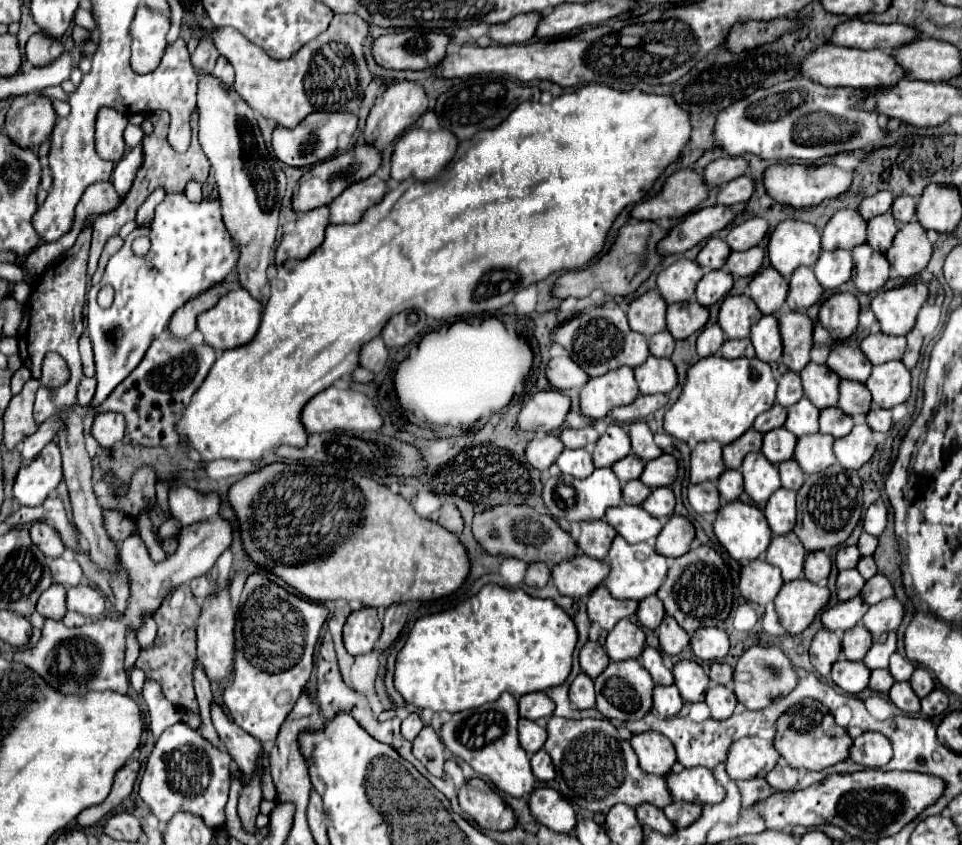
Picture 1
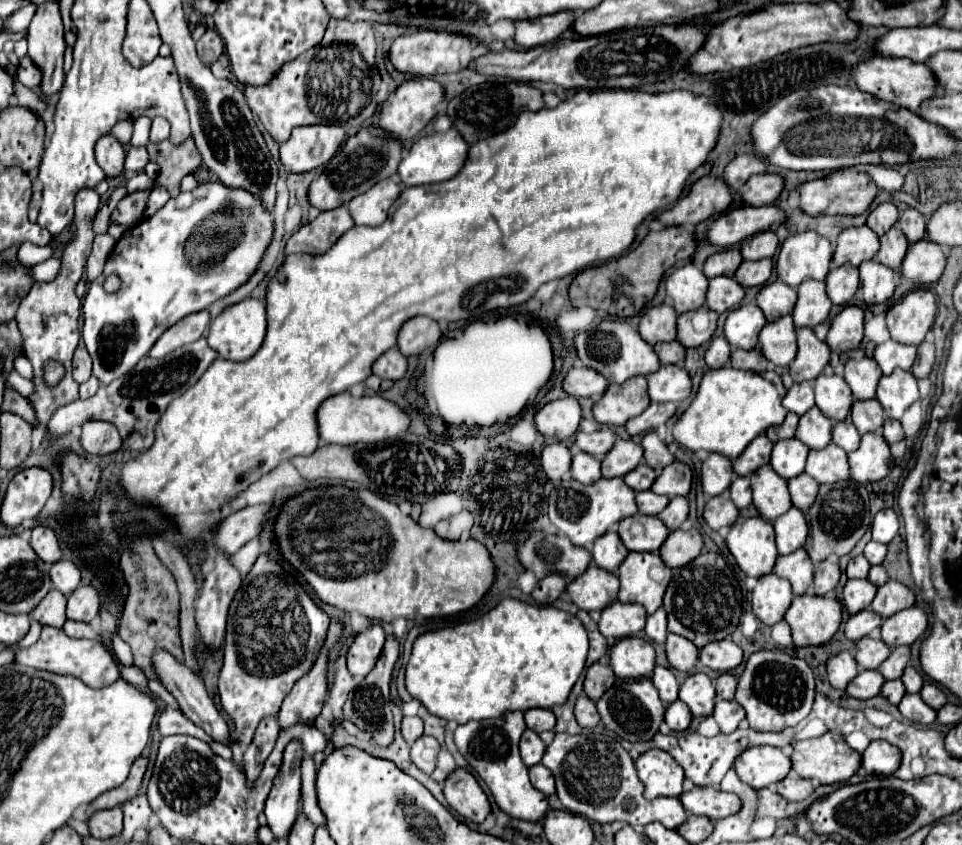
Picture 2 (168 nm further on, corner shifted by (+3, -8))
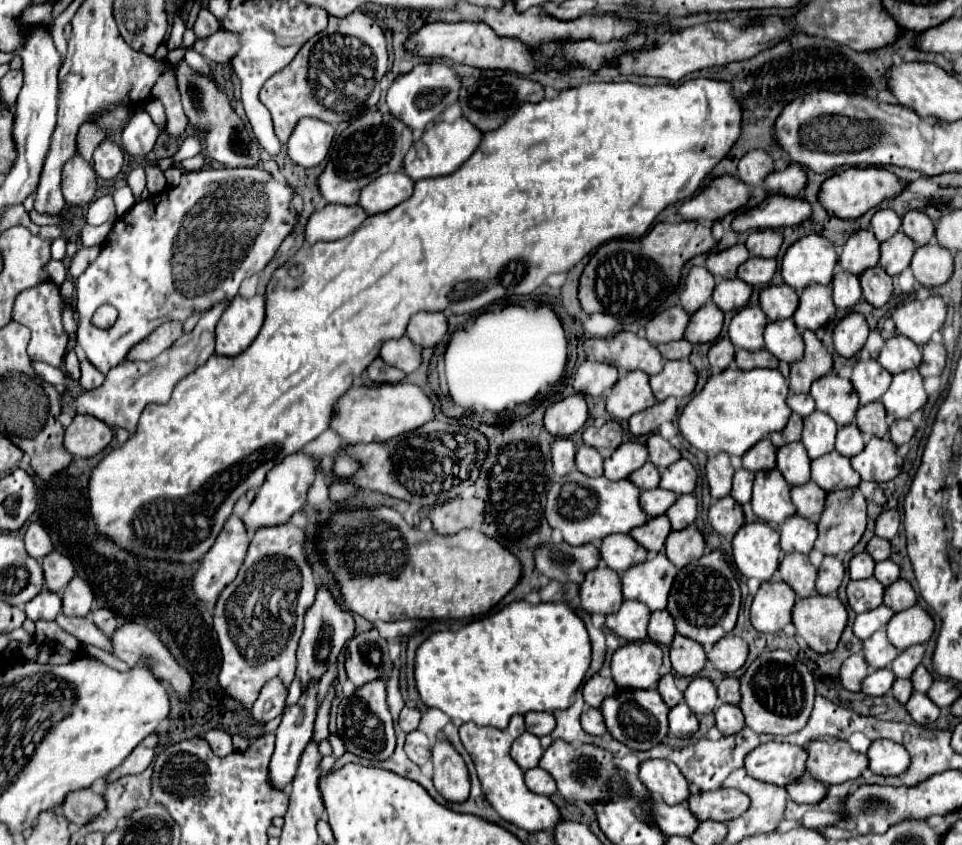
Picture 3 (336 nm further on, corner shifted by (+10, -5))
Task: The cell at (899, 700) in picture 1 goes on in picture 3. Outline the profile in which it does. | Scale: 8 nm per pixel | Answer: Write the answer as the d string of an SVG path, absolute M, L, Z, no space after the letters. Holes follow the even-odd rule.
M913 692L913 696L909 698L909 704L907 704L907 710L913 716L913 720L923 726L933 724L939 718L939 708L931 702L931 698L927 694Z

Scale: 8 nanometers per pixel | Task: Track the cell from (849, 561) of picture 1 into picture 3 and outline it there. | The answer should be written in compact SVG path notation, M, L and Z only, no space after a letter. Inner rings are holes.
M863 552L863 554L857 554L851 564L849 564L849 574L851 574L851 580L863 580L863 578L871 578L873 576L873 568L875 568L875 560Z

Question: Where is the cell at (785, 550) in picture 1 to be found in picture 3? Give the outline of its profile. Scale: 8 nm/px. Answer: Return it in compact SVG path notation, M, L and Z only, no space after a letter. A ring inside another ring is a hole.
M799 552L785 554L779 568L779 578L785 580L799 598L809 598L815 594L817 568L809 562L809 556L801 556Z

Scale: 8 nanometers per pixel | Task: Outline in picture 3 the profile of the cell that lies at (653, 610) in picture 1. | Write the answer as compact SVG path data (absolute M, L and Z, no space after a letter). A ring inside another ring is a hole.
M667 610L653 612L649 620L649 638L657 644L669 646L673 642L673 636L677 634L675 630L675 620Z

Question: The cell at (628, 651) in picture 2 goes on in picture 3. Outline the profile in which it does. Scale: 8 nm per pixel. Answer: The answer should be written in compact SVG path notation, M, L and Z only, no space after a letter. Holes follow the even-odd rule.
M631 642L621 646L611 658L611 674L619 688L627 690L647 690L655 688L661 674L663 652L651 642Z

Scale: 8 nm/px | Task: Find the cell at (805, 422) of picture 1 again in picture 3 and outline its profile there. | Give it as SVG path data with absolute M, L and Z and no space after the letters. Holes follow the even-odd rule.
M813 412L813 416L805 418L801 442L805 444L811 458L819 458L835 450L835 434L835 420L831 416L825 416L823 412Z

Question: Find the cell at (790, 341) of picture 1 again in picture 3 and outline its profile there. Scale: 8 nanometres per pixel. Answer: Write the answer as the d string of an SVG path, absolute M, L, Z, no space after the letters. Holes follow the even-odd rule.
M805 330L803 340L805 340L805 358L791 364L789 386L793 394L807 394L815 380L827 376L833 370L833 358L821 344L821 340L815 336L815 332Z

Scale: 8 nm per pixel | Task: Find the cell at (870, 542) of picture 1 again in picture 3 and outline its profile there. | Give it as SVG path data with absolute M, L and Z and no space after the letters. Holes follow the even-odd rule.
M873 536L867 544L867 552L873 556L873 560L881 562L881 560L887 560L891 556L891 544L889 540L885 538L879 538L879 536Z

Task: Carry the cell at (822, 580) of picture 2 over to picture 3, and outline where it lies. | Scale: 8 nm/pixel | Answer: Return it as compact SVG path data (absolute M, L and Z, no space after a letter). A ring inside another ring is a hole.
M825 556L821 566L819 566L819 576L817 576L817 592L819 594L831 594L837 592L845 576L845 566L837 556Z

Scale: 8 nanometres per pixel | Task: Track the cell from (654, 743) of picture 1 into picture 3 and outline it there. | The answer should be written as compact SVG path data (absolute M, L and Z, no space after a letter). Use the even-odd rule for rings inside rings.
M669 760L643 762L639 768L639 778L653 796L661 796L661 800L669 806L689 800L689 782Z

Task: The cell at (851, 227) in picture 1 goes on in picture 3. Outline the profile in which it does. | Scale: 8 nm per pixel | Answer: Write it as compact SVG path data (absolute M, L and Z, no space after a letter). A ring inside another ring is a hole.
M857 230L839 256L839 266L845 272L861 276L867 268L875 268L879 264L879 240L871 230Z

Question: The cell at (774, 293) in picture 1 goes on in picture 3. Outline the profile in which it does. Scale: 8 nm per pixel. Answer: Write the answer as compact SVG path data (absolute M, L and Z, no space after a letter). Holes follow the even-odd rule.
M781 284L781 286L769 286L769 288L761 290L759 302L769 320L779 320L779 318L793 316L793 312L797 310L797 304L799 304L799 296L791 286Z

